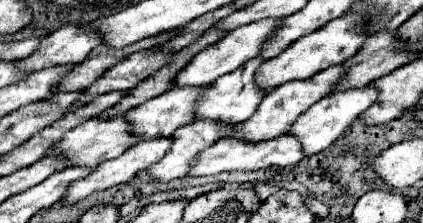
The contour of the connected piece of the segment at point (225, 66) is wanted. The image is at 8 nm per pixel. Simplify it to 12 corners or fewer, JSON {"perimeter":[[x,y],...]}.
{"perimeter":[[275,18],[251,22],[199,52],[177,86],[209,86],[263,48]]}

